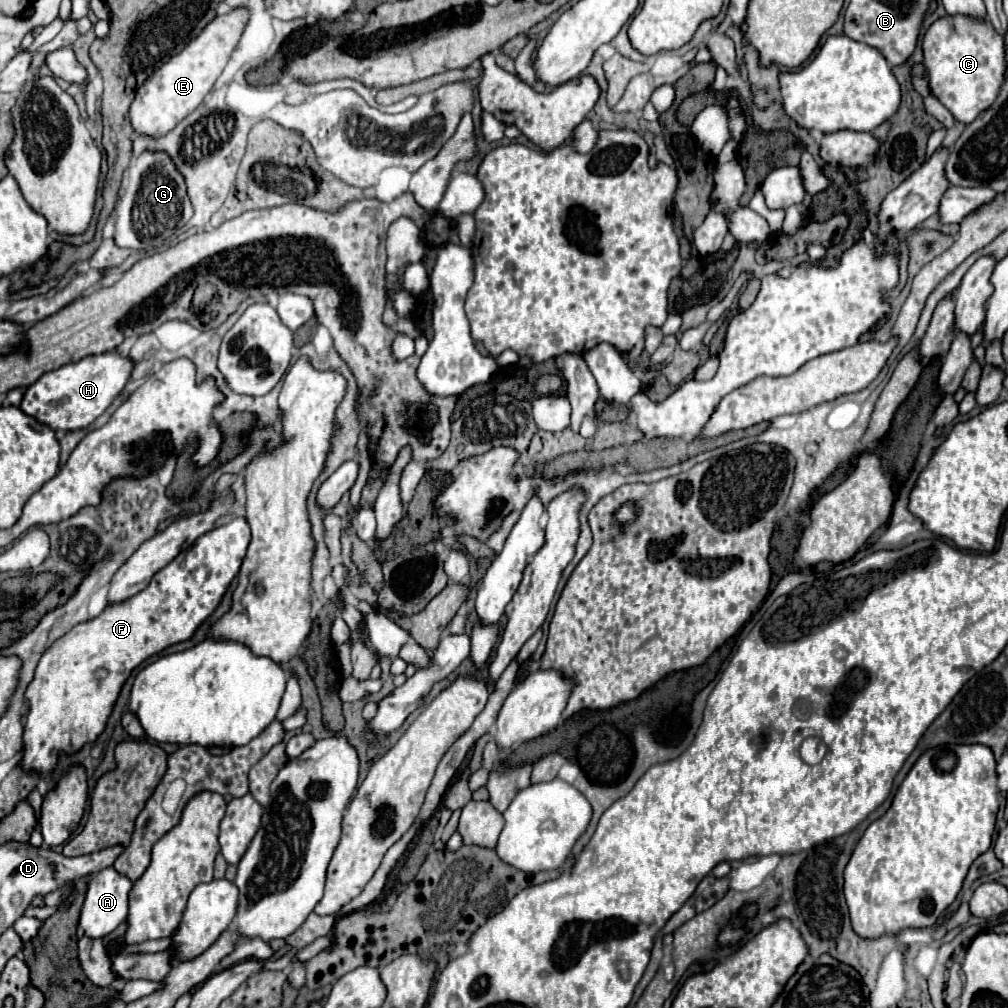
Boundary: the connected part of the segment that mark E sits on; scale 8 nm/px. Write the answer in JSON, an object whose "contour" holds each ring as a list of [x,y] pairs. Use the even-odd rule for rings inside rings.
{"contour":[[[246,8],[230,10],[224,16],[216,16],[198,38],[194,38],[180,54],[172,56],[166,64],[162,64],[138,90],[136,98],[130,106],[132,128],[138,134],[160,138],[168,134],[182,118],[186,118],[192,110],[200,106],[204,96],[210,92],[216,78],[222,74],[228,64],[248,18]]]}

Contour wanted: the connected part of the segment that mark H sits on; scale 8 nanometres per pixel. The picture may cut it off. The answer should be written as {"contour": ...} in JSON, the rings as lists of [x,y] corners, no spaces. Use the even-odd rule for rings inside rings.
{"contour":[[[116,350],[98,354],[98,356],[86,356],[74,364],[60,366],[58,370],[42,374],[38,382],[30,384],[24,390],[20,410],[32,418],[36,418],[40,424],[50,426],[52,430],[82,430],[88,428],[100,414],[104,414],[110,404],[116,400],[116,396],[124,390],[124,386],[130,380],[132,362],[124,356],[120,356]]]}

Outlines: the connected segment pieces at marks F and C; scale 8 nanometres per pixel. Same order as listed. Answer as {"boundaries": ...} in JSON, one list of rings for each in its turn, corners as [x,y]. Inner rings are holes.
{"boundaries":[[[[240,478],[231,489],[237,493],[237,499],[234,512],[230,516],[221,518],[214,530],[202,534],[192,544],[192,548],[180,552],[168,566],[158,570],[142,592],[138,592],[136,596],[124,602],[110,604],[98,618],[74,626],[68,634],[64,634],[58,642],[54,642],[40,658],[36,676],[26,690],[26,700],[30,704],[30,710],[24,724],[24,756],[20,762],[24,770],[38,770],[38,774],[46,774],[56,766],[60,752],[72,754],[78,752],[84,744],[94,742],[102,734],[106,720],[114,708],[114,702],[122,690],[122,684],[126,682],[134,666],[140,666],[144,660],[148,660],[150,656],[162,652],[172,644],[188,640],[196,632],[196,628],[222,602],[222,596],[226,594],[230,582],[240,570],[251,540],[250,527],[245,518],[245,479]],[[100,668],[106,670],[104,678],[96,678],[96,672]]],[[[962,14],[938,18],[922,36],[922,52],[928,68],[928,80],[932,72],[932,94],[954,114],[958,122],[970,124],[980,112],[992,106],[1006,74],[1006,46],[1004,38],[988,20]]]]}

